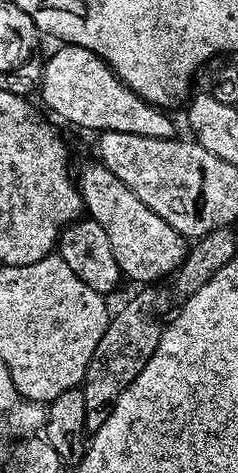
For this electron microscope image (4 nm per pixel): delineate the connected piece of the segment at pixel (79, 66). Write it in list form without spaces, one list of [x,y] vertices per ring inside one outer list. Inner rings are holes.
[[[61,44],[43,62],[38,96],[56,117],[80,129],[96,129],[97,134],[122,131],[130,135],[146,135],[150,139],[176,137],[176,125],[163,108],[143,101],[107,63],[88,47]]]

